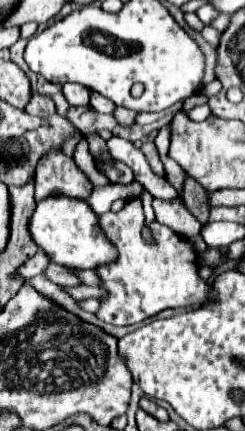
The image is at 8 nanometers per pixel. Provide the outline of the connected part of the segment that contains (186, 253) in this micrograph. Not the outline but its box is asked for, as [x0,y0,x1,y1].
[96,197,212,325]

